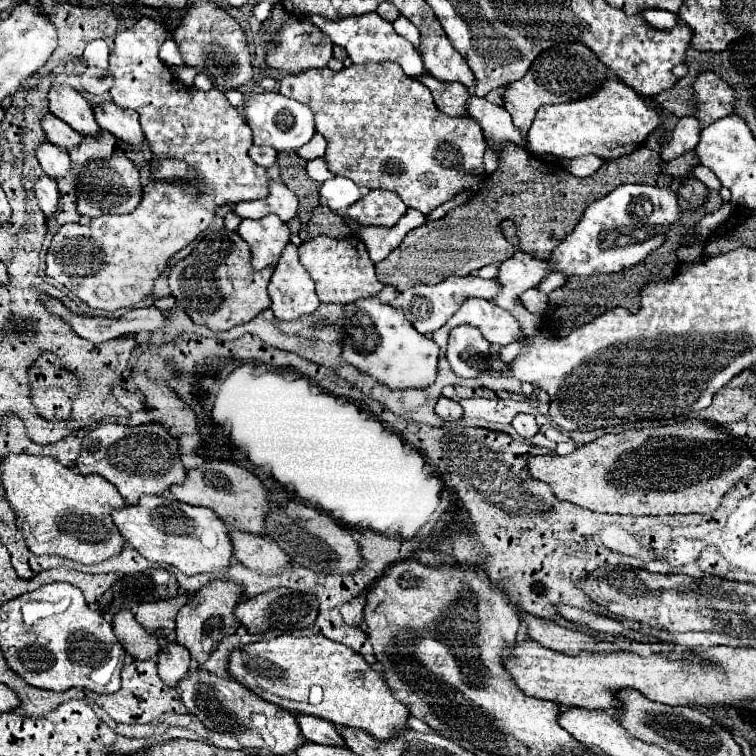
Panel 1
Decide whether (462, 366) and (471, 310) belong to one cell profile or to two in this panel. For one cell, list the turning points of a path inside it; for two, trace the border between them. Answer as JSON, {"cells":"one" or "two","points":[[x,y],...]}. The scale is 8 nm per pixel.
{"cells":"two","points":[[444,354],[451,330],[460,325],[469,325],[470,327],[477,328],[483,335],[483,338],[486,338],[492,344]]}

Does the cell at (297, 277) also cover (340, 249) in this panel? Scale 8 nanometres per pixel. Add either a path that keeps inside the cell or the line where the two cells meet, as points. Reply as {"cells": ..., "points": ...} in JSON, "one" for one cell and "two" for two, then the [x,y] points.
{"cells":"two","points":[[298,245],[300,263],[313,279],[315,292],[320,302]]}

